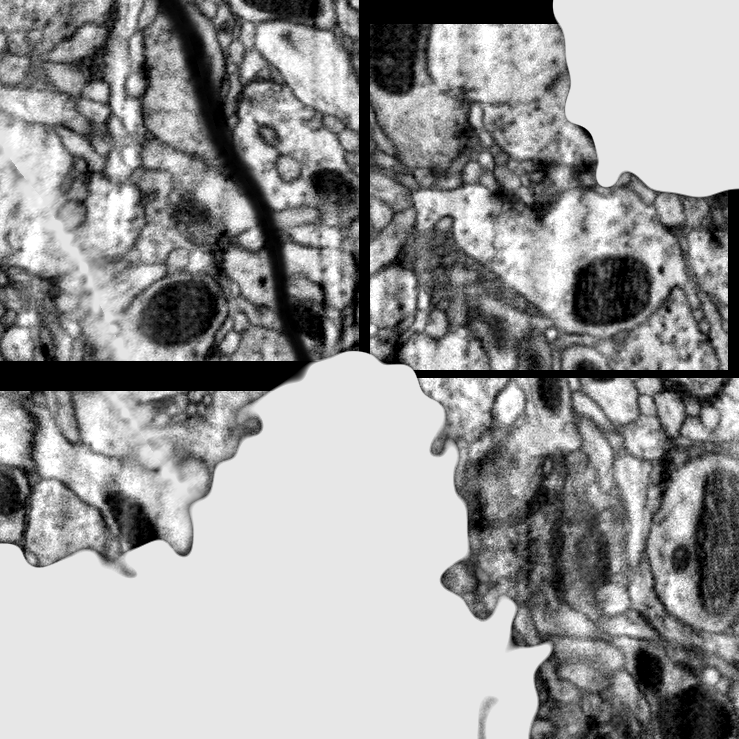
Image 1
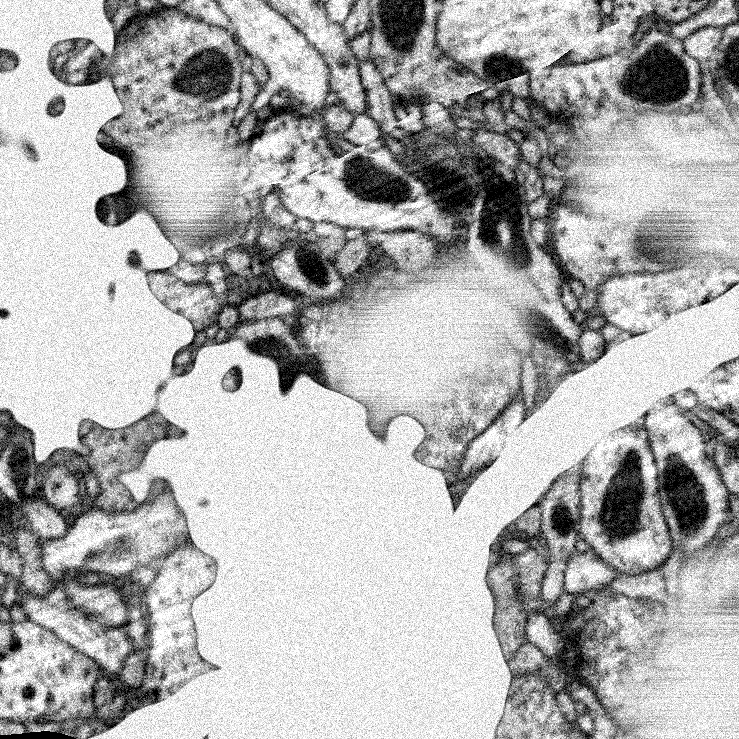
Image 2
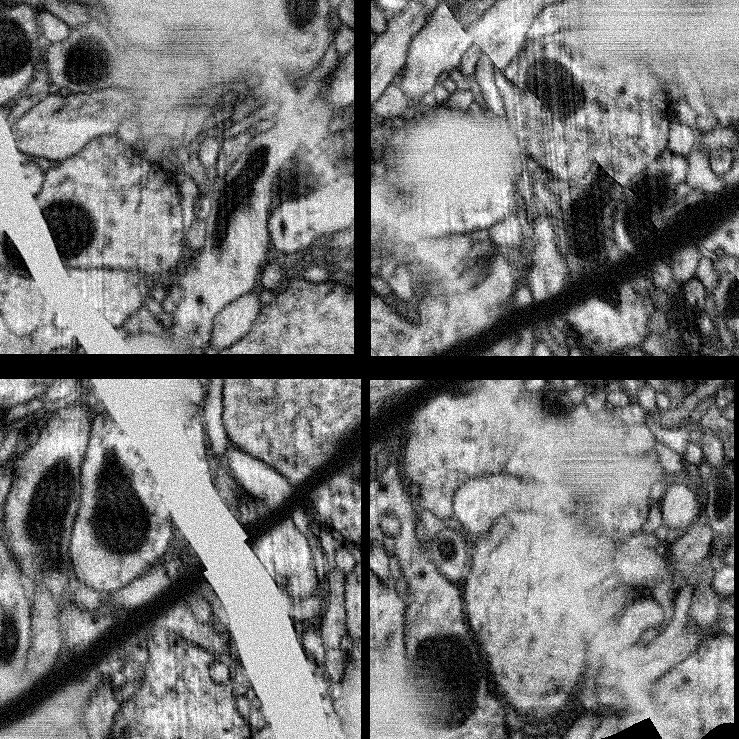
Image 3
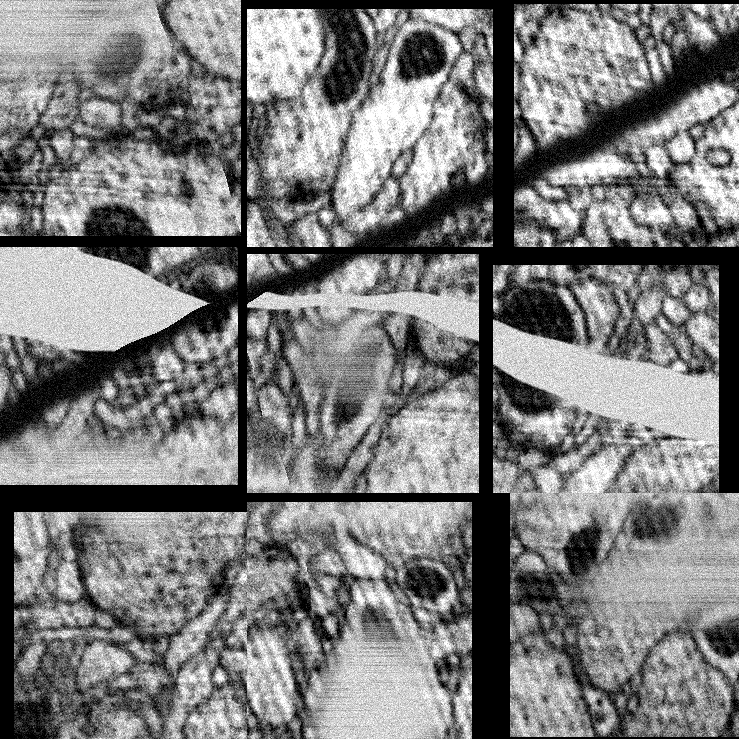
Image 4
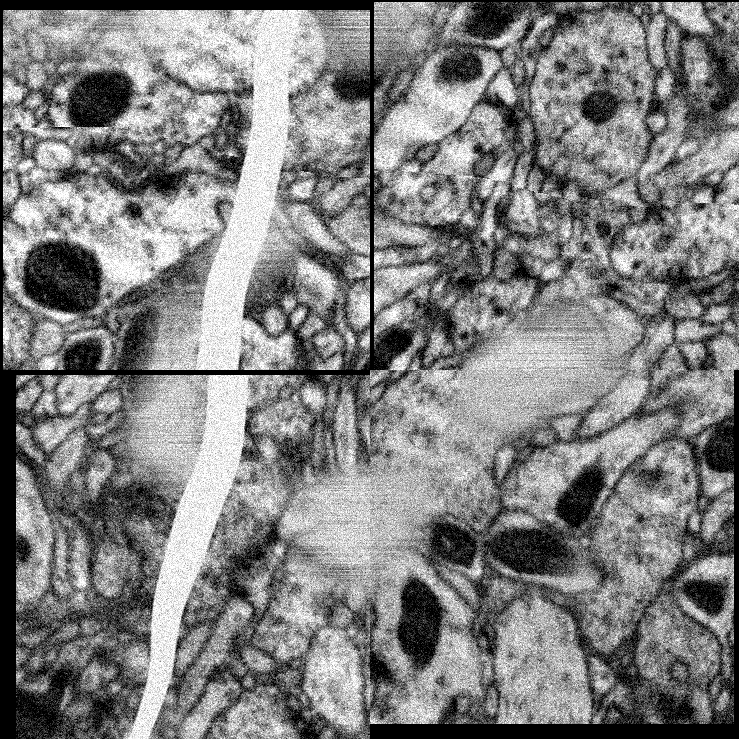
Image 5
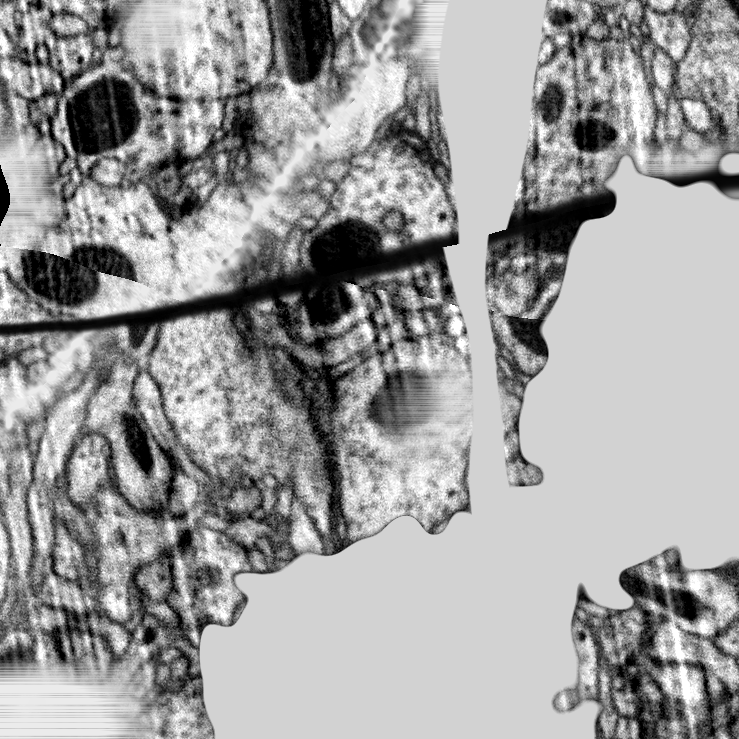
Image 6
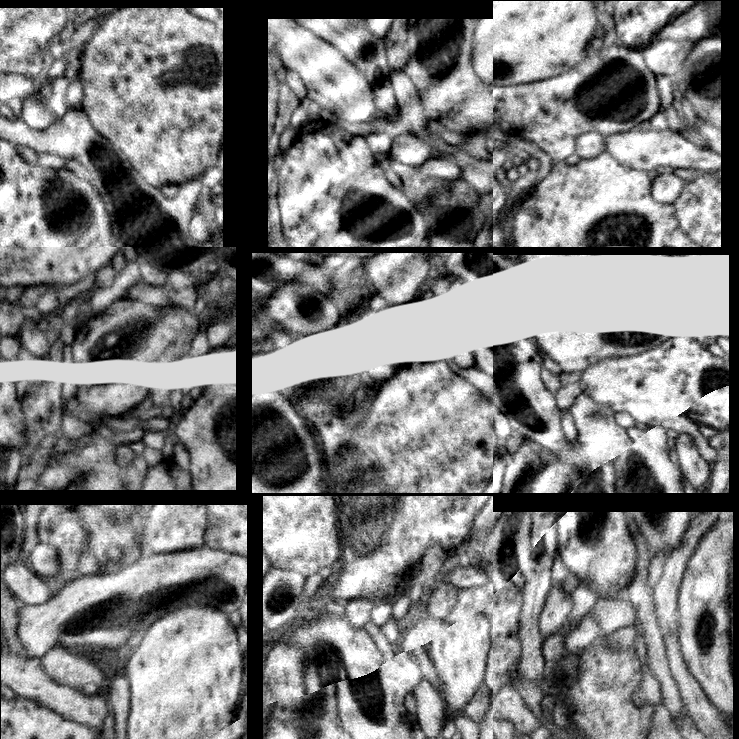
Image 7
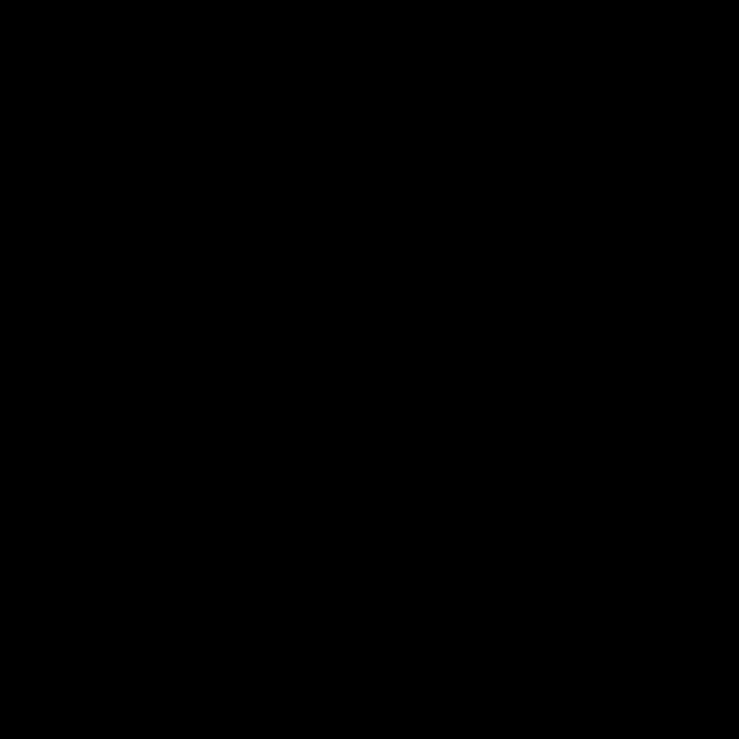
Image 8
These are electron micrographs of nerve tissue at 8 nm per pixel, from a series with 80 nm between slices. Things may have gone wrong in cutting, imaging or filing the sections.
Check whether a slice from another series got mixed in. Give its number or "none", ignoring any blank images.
none

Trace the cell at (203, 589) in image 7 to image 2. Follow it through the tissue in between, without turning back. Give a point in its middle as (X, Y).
(103, 544)

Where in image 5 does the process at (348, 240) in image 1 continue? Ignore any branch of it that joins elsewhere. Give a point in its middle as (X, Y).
(305, 217)

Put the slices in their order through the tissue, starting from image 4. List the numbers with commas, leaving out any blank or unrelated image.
4, 5, 1, 6, 7, 2, 3

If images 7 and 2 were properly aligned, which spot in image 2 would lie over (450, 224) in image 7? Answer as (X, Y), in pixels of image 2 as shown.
(451, 193)

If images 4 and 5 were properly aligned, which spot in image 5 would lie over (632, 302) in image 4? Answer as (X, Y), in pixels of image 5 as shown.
(646, 322)

